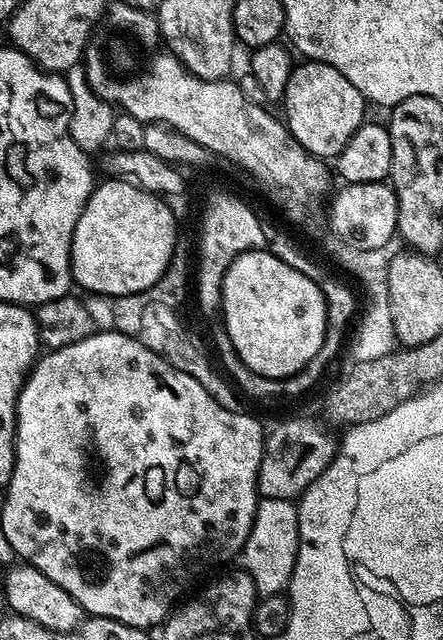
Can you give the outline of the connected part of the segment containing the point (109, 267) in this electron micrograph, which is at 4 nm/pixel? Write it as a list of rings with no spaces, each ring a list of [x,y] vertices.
[[[106,179],[103,182],[103,185],[102,182],[95,184],[94,191],[87,197],[84,211],[76,223],[76,231],[72,235],[72,247],[70,248],[70,272],[73,284],[77,288],[79,285],[80,288],[87,289],[90,293],[103,293],[106,299],[113,299],[115,297],[139,293],[148,287],[152,287],[152,283],[156,283],[160,279],[160,275],[164,275],[164,271],[170,266],[170,260],[174,257],[174,250],[179,248],[180,241],[178,241],[178,221],[174,218],[173,211],[166,206],[169,204],[159,194],[149,193],[132,183],[124,183],[123,181]]]

